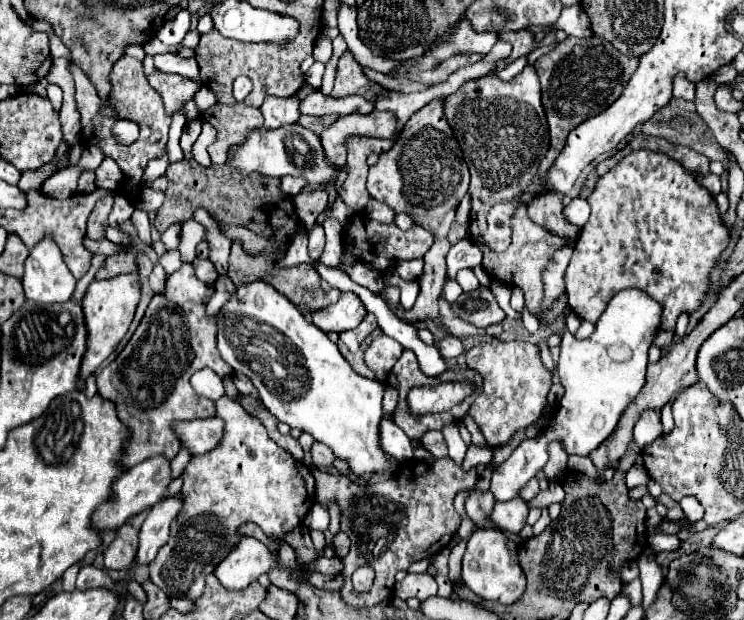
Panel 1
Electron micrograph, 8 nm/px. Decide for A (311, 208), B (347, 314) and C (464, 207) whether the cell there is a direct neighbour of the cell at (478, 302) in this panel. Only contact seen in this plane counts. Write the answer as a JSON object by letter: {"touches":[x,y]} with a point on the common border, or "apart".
{"A":"apart","B":"apart","C":"apart"}

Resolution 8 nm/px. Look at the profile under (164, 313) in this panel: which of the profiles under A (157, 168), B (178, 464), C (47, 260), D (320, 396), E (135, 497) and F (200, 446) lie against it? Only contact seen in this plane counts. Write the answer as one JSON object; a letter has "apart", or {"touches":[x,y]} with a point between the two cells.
{"A":"apart","B":{"touches":[175,454]},"C":"apart","D":{"touches":[218,347]},"E":{"touches":[146,459]},"F":{"touches":[185,420]}}

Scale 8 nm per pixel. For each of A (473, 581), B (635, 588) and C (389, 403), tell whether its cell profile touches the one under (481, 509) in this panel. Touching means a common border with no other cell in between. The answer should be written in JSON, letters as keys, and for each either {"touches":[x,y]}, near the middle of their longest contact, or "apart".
{"A":{"touches":[485,527]},"B":"apart","C":"apart"}

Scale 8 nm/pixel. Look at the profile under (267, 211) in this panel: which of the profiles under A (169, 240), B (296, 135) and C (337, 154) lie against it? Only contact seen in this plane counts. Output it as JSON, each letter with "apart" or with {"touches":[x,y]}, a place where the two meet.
{"A":{"touches":[172,224]},"B":{"touches":[250,173]},"C":"apart"}

